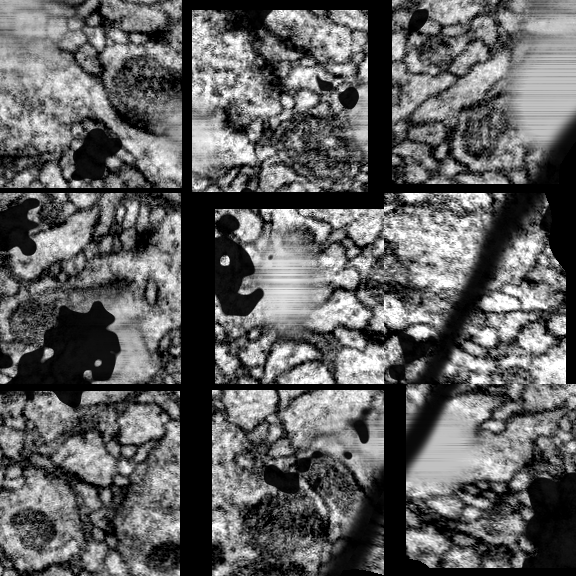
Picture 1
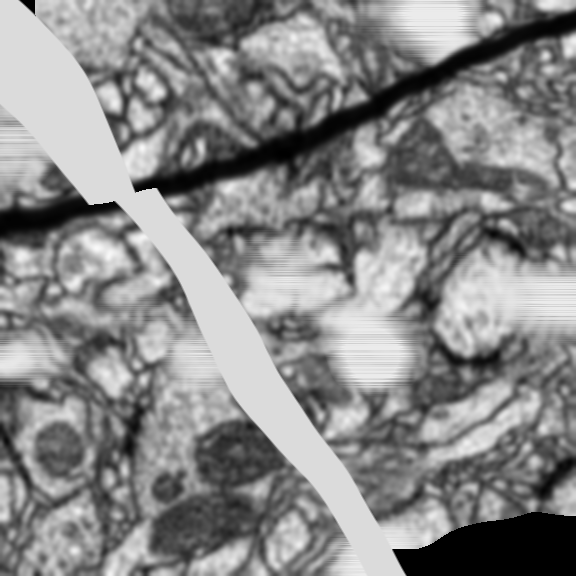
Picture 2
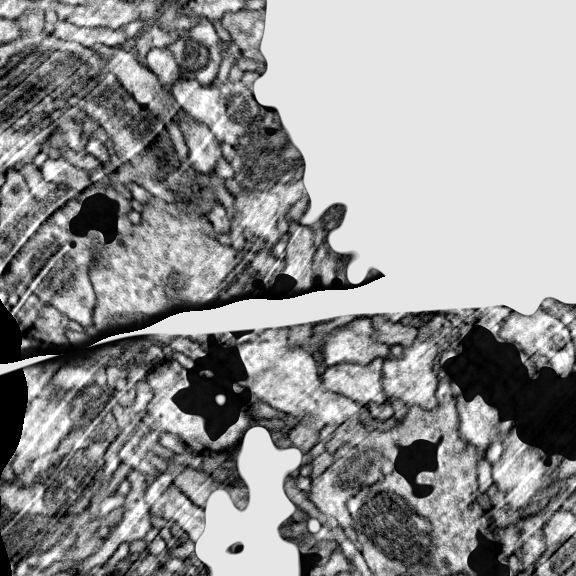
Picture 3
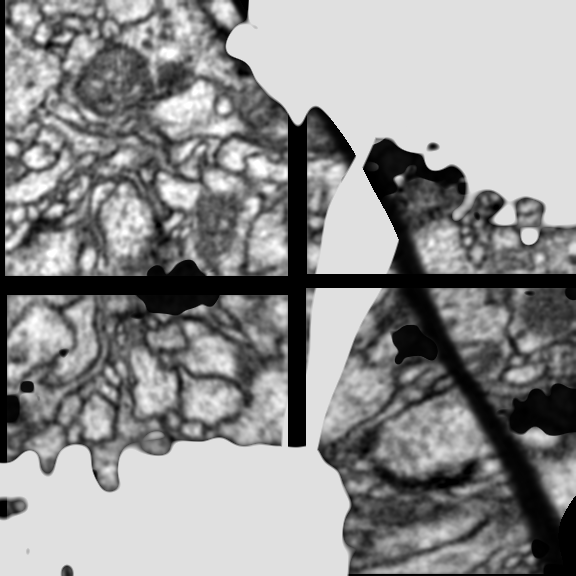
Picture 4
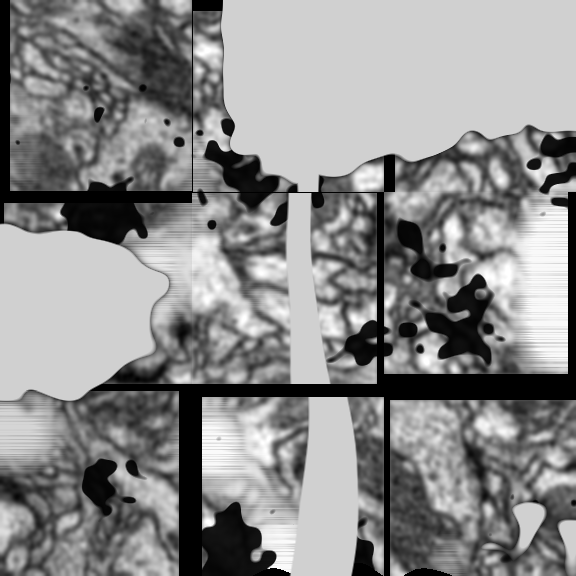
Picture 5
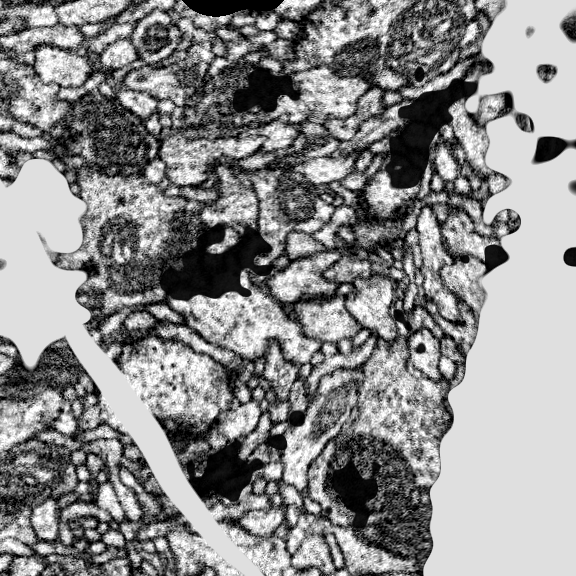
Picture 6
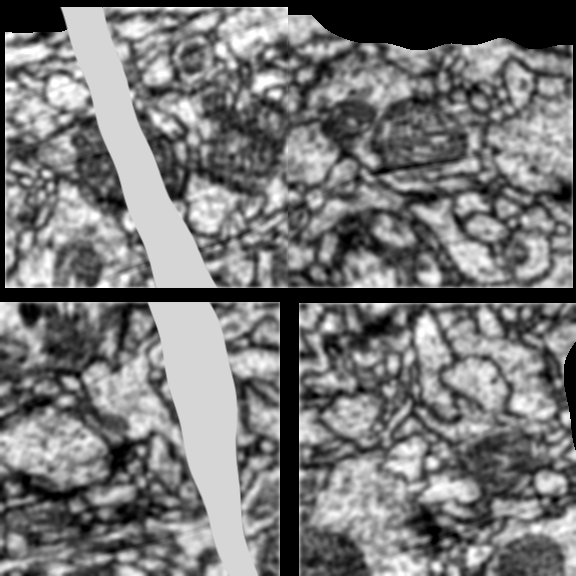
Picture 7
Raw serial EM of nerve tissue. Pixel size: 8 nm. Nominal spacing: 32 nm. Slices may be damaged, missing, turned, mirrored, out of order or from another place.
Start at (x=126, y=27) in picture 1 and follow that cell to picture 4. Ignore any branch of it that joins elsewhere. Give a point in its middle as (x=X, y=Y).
(x=126, y=5)

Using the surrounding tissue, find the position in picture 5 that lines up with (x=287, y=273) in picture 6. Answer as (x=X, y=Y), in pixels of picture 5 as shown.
(x=265, y=256)

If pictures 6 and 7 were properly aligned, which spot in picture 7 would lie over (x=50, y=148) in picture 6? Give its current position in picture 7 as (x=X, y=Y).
(x=42, y=158)

